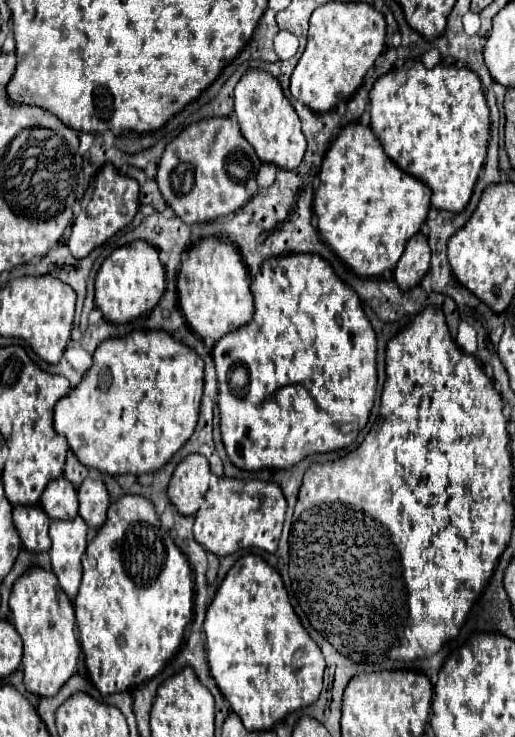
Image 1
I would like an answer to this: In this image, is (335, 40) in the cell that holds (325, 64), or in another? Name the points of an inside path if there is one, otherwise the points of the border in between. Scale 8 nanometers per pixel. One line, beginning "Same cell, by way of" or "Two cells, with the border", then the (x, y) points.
Same cell, by way of (328, 53)

